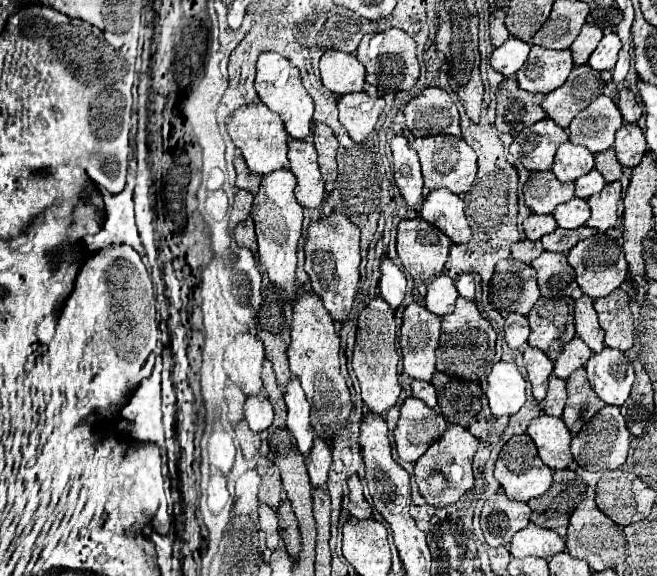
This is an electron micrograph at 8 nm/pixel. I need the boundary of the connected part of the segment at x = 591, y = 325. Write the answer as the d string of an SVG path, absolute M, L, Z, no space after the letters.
M582 295L576 299L576 311L574 311L574 325L576 335L594 351L602 351L604 347L604 333L598 323L598 315L594 313L594 299L588 295Z

